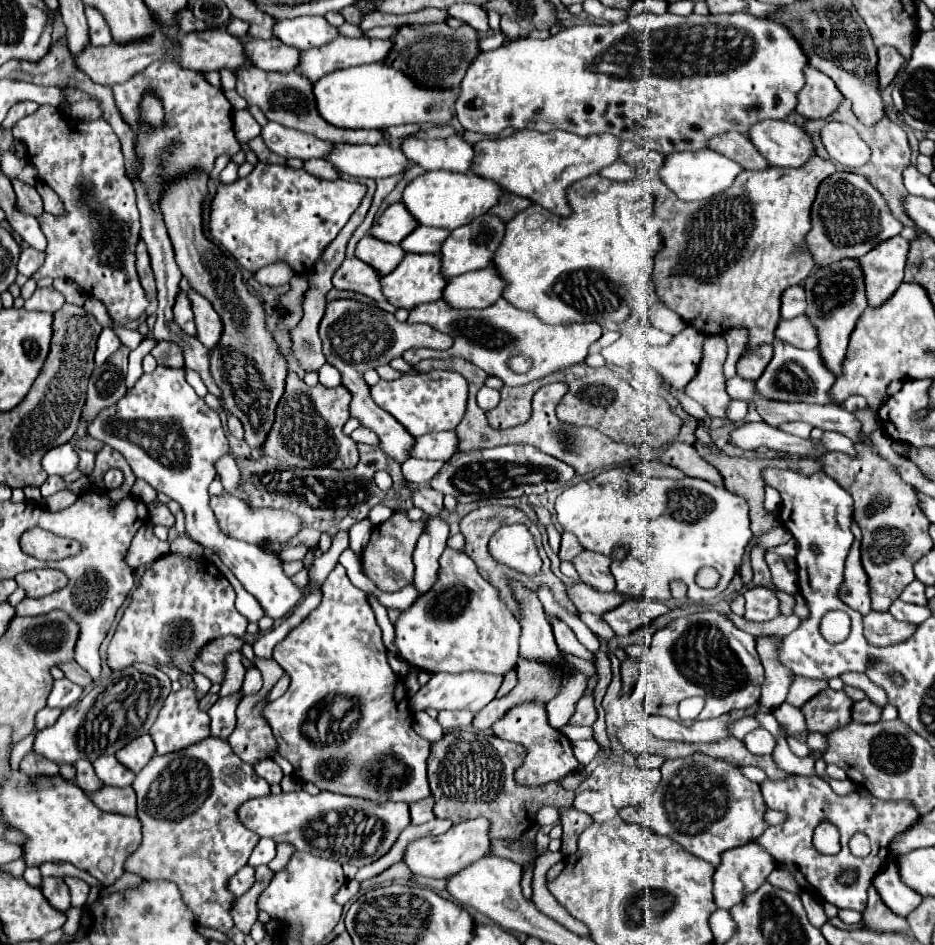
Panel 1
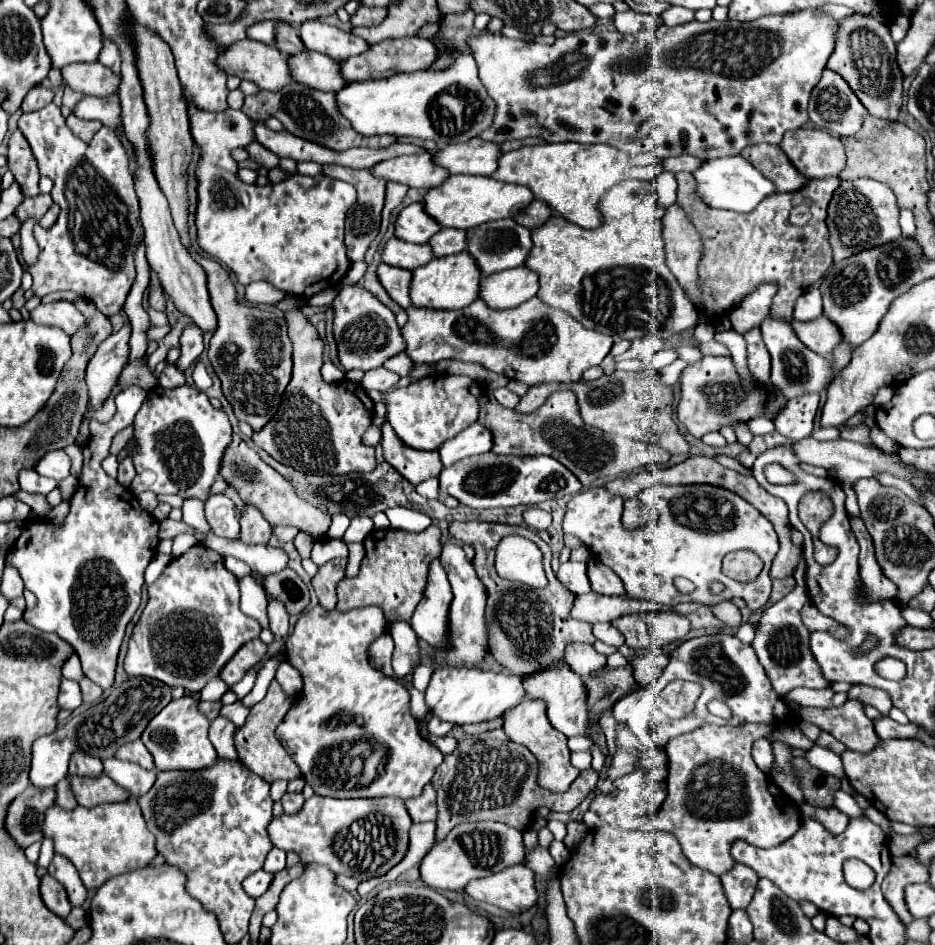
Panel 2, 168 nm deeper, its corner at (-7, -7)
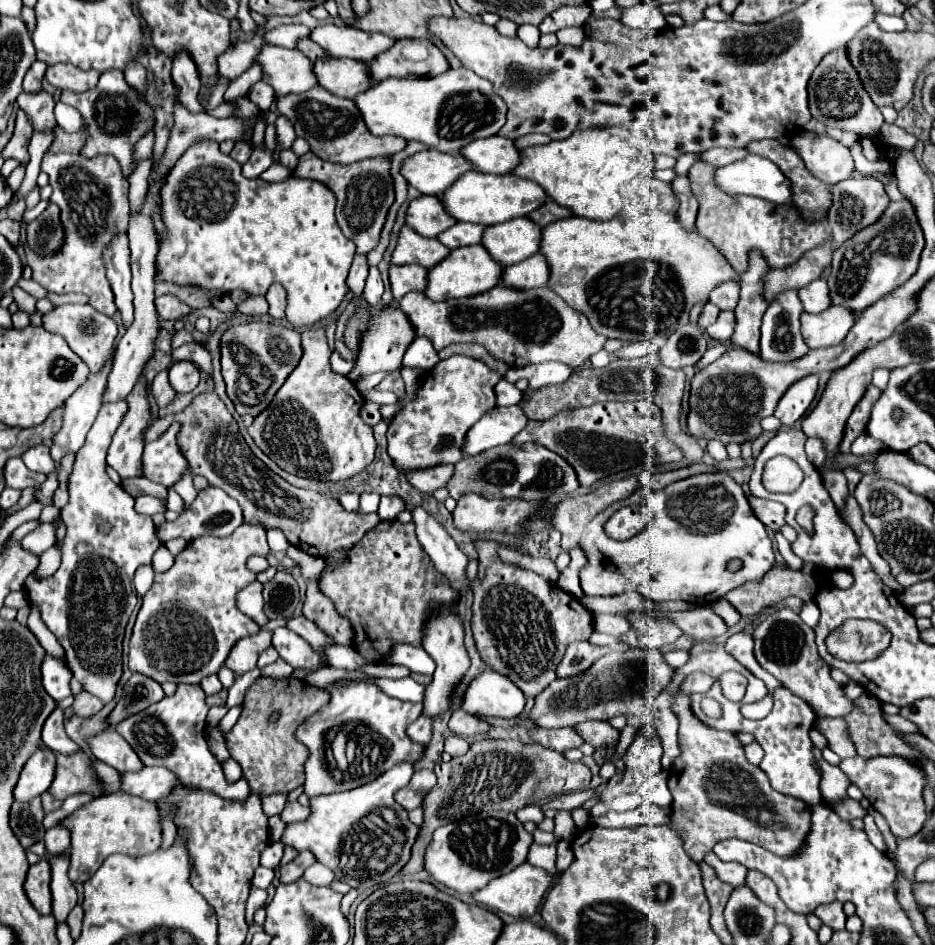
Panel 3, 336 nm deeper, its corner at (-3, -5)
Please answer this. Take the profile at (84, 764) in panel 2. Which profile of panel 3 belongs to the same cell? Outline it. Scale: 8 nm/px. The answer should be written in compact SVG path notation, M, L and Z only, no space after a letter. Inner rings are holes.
M56 707L56 709L52 711L52 715L50 715L50 717L46 719L46 723L44 723L42 741L44 741L50 749L54 749L54 751L58 751L58 753L62 753L62 755L72 755L72 753L80 751L80 747L78 747L72 739L68 739L68 735L64 733L62 719L64 719L64 711L62 711L60 707Z

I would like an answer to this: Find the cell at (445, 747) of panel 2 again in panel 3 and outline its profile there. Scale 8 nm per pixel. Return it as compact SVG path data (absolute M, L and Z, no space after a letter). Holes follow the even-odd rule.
M450 735L444 743L444 751L450 753L452 757L458 757L458 755L464 755L468 751L468 741L462 739L462 737L456 737L456 735Z

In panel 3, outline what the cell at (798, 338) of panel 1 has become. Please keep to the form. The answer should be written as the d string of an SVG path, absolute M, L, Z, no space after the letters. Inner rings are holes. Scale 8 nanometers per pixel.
M830 305L826 311L816 315L804 313L800 321L804 343L810 349L820 349L840 343L854 325L856 315L852 315L852 311L848 311L846 307Z

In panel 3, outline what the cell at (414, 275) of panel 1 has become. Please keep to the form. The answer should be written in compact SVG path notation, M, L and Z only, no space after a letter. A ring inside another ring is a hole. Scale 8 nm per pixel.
M484 245L460 247L460 249L454 249L444 261L440 261L428 271L428 287L424 293L434 301L478 295L496 287L502 281L502 271L504 269L500 267L500 263L492 259L492 255L486 251Z

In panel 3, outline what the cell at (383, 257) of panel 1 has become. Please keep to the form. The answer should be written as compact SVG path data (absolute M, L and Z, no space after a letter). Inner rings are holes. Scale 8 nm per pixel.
M404 225L398 237L398 245L392 253L392 265L418 263L430 269L448 255L450 255L450 249L444 247L438 239L422 237L416 231L412 231L408 225Z

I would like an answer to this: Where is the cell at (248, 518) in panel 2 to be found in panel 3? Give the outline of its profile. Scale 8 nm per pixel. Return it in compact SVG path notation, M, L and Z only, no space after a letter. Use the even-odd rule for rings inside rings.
M248 523L240 525L236 533L224 539L204 535L190 541L186 549L176 555L174 565L166 573L154 577L150 591L142 597L142 607L138 611L134 635L130 639L130 669L134 673L152 677L158 683L200 683L202 677L218 673L234 643L260 631L260 627L236 607L236 595L246 585L256 581L256 573L246 567L246 561L252 553L260 553L260 557L266 557L270 549L266 543L266 531Z

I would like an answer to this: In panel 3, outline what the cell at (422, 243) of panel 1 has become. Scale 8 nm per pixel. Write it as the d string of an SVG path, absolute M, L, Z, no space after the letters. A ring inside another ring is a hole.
M456 223L454 227L446 229L444 233L438 235L438 241L444 243L448 249L458 249L464 245L478 245L482 241L486 225L476 225L476 223Z

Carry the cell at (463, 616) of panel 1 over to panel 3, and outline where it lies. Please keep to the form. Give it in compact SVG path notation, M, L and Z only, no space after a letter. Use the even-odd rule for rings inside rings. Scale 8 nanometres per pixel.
M412 507L410 513L422 549L432 559L434 567L450 579L452 587L462 593L466 581L466 565L468 565L466 555L458 549L454 539L430 513L426 513L422 507Z

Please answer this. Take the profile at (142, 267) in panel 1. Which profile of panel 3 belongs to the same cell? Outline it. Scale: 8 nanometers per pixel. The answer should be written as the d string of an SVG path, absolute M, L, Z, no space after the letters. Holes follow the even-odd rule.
M170 294L156 297L156 311L160 319L170 319L170 321L178 321L192 313L192 309L186 303L182 303L178 297Z

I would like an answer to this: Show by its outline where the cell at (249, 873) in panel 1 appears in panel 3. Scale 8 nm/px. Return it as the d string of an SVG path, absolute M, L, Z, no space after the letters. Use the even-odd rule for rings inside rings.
M258 867L254 873L254 879L252 879L252 885L260 887L260 889L268 889L268 885L272 881L274 881L274 871L266 869L266 867Z

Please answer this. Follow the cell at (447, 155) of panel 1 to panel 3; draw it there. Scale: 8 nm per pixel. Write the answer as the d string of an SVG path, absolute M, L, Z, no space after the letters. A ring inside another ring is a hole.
M508 137L476 139L462 149L462 155L470 159L482 173L510 173L520 163L520 151Z

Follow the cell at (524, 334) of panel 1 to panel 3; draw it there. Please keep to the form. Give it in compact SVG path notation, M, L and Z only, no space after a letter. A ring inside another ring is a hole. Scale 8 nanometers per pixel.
M496 285L480 295L446 301L432 301L424 293L412 291L400 299L400 307L416 333L428 337L436 351L452 343L480 343L490 355L508 363L512 369L544 361L560 361L574 369L598 353L606 341L606 337L590 327L582 313L564 303L564 299L548 287L522 291Z

